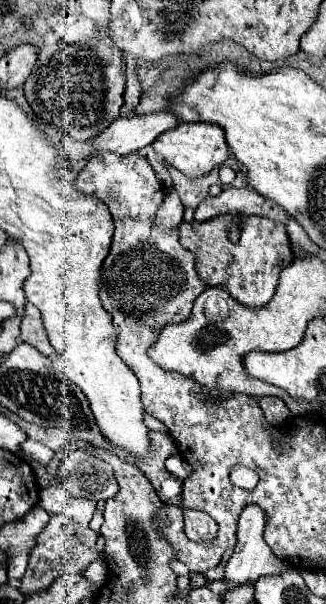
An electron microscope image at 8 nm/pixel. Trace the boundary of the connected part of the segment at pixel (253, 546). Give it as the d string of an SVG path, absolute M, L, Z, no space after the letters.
M251 504L241 512L239 518L239 542L233 550L233 556L229 558L229 562L225 564L225 582L229 588L239 586L243 582L255 582L259 576L265 574L283 574L285 570L291 570L293 566L281 558L277 558L275 554L271 554L271 548L267 546L267 542L263 540L263 530L265 530L265 514L263 510L259 510L259 506Z

